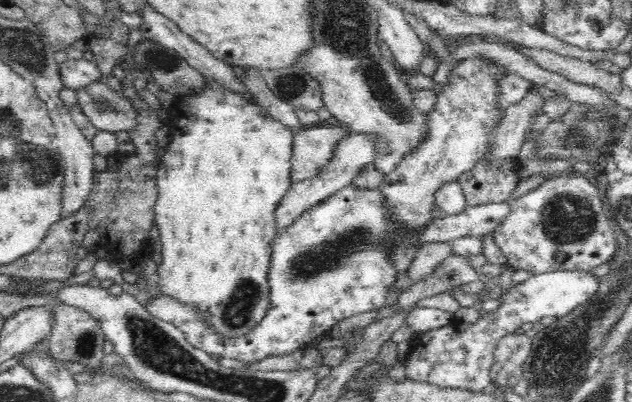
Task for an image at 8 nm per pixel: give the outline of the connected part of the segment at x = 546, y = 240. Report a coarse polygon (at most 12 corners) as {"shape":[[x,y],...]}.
{"shape":[[585,174],[512,201],[492,236],[530,275],[588,271],[616,253]]}

